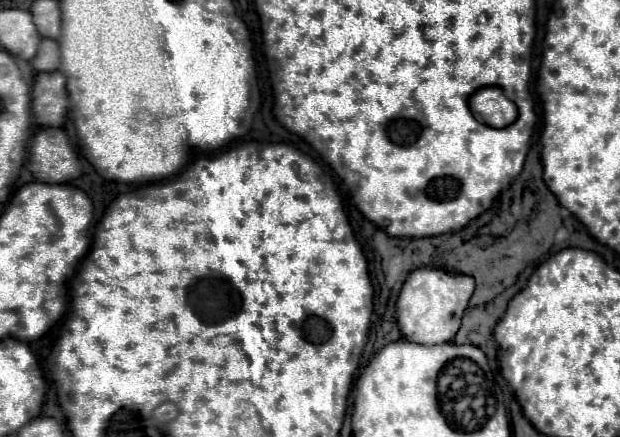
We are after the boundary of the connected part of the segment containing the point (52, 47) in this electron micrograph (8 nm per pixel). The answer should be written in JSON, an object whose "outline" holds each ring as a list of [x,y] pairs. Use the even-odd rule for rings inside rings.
{"outline":[[[43,39],[39,53],[31,61],[35,71],[57,71],[59,69],[59,45],[53,39]]]}

